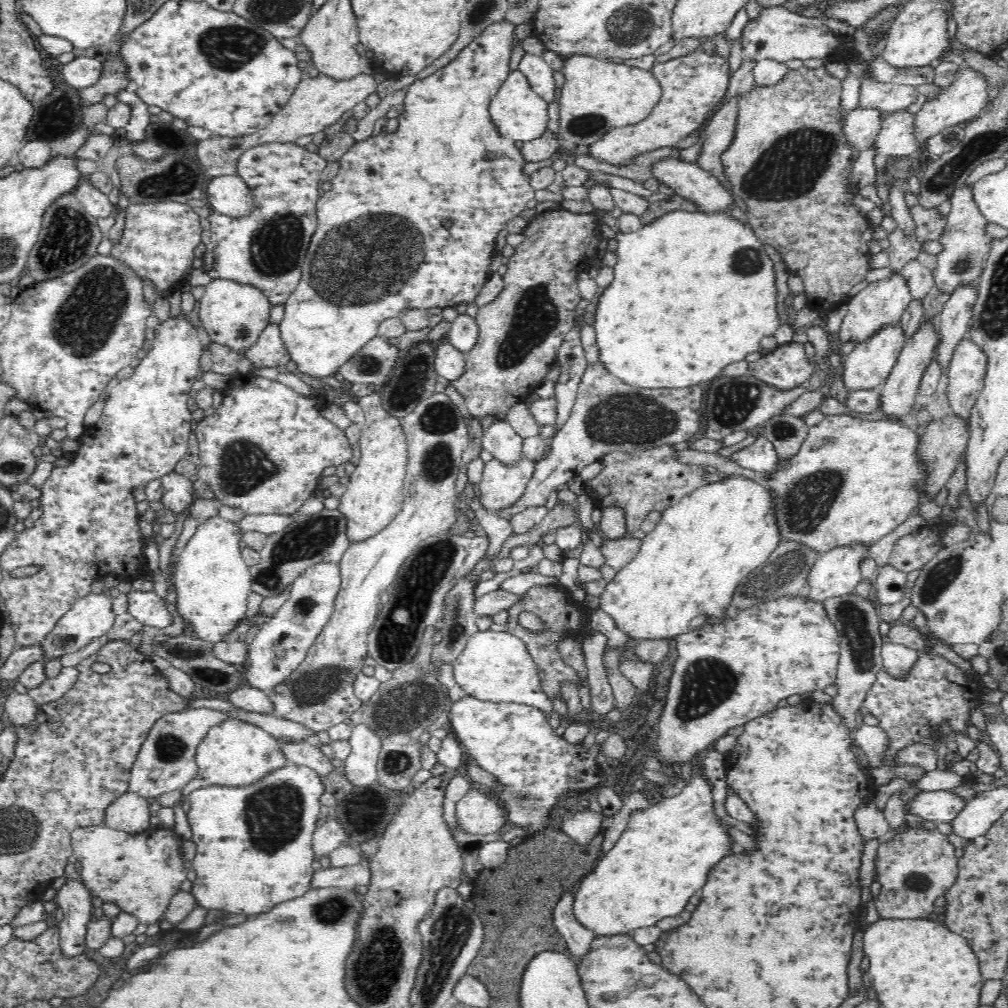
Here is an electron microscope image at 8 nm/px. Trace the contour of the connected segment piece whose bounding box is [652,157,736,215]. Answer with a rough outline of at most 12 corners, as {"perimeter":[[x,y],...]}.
{"perimeter":[[664,158],[652,176],[706,215],[730,214],[732,194],[710,171]]}

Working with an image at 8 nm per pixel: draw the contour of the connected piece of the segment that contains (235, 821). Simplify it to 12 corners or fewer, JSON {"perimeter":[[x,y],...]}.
{"perimeter":[[289,763],[185,794],[191,893],[250,917],[302,896],[324,784]]}

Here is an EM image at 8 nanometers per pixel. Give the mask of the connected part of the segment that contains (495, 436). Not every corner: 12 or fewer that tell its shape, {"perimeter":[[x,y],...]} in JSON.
{"perimeter":[[505,420],[482,436],[482,448],[504,466],[523,456],[520,438]]}

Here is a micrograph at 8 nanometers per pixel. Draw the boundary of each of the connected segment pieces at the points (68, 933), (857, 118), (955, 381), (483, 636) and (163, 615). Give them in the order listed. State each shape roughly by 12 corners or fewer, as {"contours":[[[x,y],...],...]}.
{"contours":[[[72,876],[55,891],[60,954],[82,955],[92,895]],[[856,107],[841,133],[854,154],[873,145],[881,129],[877,110]],[[970,338],[952,353],[946,394],[967,420],[985,383],[987,356]],[[509,631],[471,634],[452,674],[466,695],[550,714],[538,667]],[[153,591],[125,595],[127,614],[149,630],[172,624],[166,601]]]}

